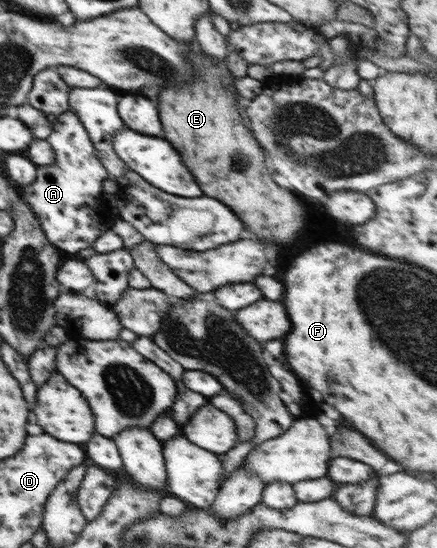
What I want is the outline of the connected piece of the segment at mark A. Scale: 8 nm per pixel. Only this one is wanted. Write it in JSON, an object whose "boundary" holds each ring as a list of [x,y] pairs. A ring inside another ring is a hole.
{"boundary":[[[70,110],[57,116],[47,142],[54,150],[55,162],[39,166],[34,183],[19,187],[26,204],[35,213],[48,241],[59,251],[78,253],[92,247],[97,237],[111,230],[103,199],[103,181],[109,173],[102,165],[86,128]]]}

